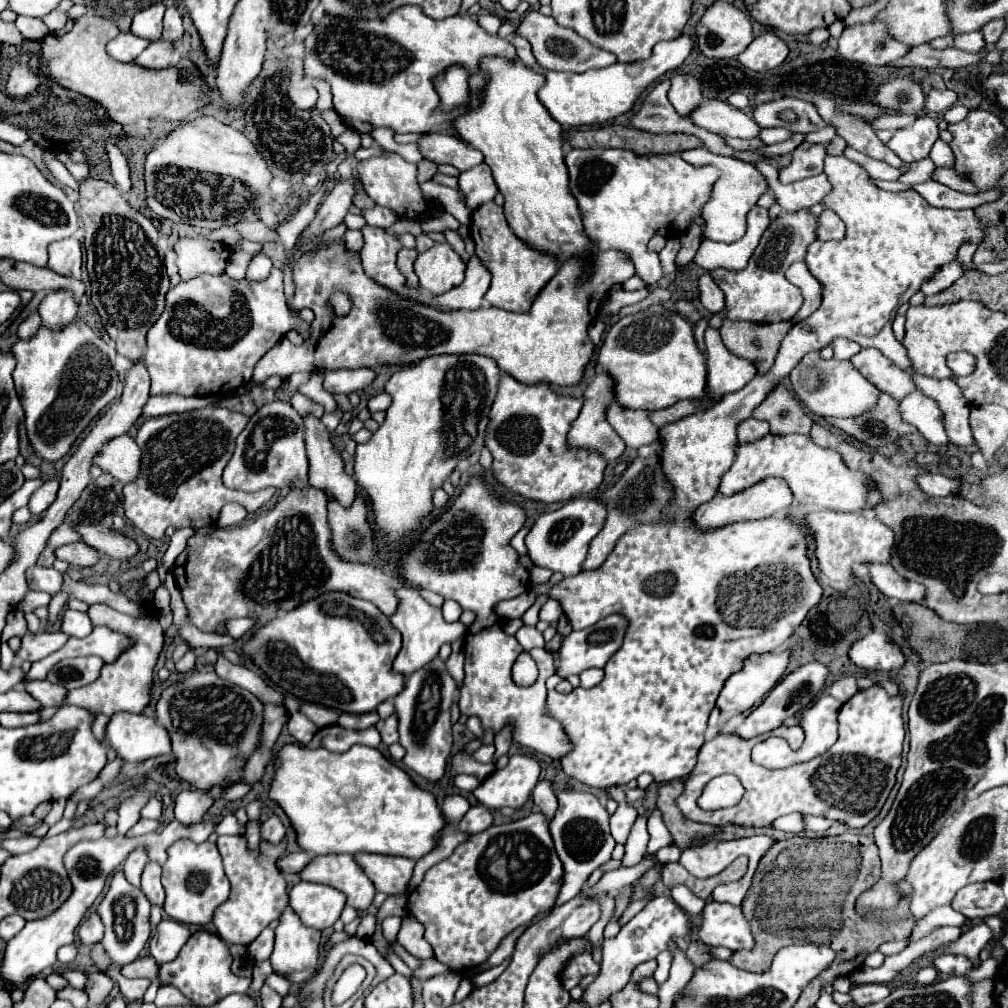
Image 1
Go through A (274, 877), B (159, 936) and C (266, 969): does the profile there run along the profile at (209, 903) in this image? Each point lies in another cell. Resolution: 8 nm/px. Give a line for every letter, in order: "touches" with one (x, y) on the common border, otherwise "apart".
A: touches (227, 878)
B: touches (176, 920)
C: apart

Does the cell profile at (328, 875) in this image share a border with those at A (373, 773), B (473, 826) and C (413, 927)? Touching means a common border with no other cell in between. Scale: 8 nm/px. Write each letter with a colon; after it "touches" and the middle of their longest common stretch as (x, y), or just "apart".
A: touches (334, 853)
B: apart
C: apart

